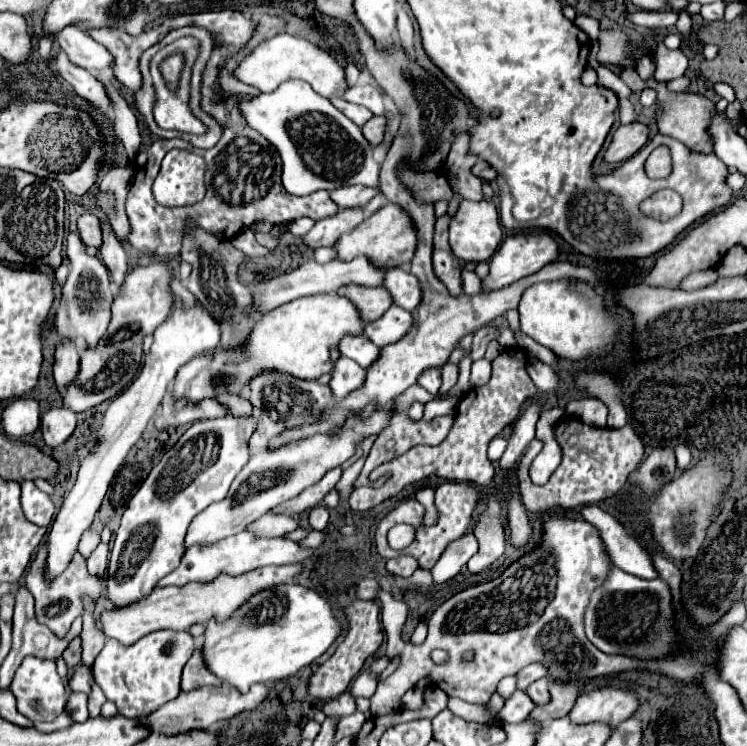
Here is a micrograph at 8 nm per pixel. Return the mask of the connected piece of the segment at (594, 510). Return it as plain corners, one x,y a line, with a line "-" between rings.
586,505
582,509
582,515
600,531
604,549
616,567
642,579
658,577
658,571
652,563
652,555
646,549
642,549
612,515
604,513
596,505

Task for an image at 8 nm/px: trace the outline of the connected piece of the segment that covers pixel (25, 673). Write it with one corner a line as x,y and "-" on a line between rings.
26,657
22,661
22,665
18,667
10,689
16,697
18,711
24,717
28,717
30,721
54,721
64,711
64,705
66,705
64,685
60,681
60,675
56,673
56,663
50,661
50,659

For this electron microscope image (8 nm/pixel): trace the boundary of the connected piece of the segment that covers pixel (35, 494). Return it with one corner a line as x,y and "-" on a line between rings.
28,479
20,481
20,491
22,491
20,503
26,519
34,525
48,527
54,517
54,503
50,501
50,497

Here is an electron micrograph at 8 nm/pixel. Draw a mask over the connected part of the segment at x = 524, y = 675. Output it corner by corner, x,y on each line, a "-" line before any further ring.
534,663
534,665
528,665
522,671
518,671
516,677
518,677
518,689
526,691
530,683
534,683
534,681
538,681
542,677
548,677
548,671
546,671
546,667
542,663

